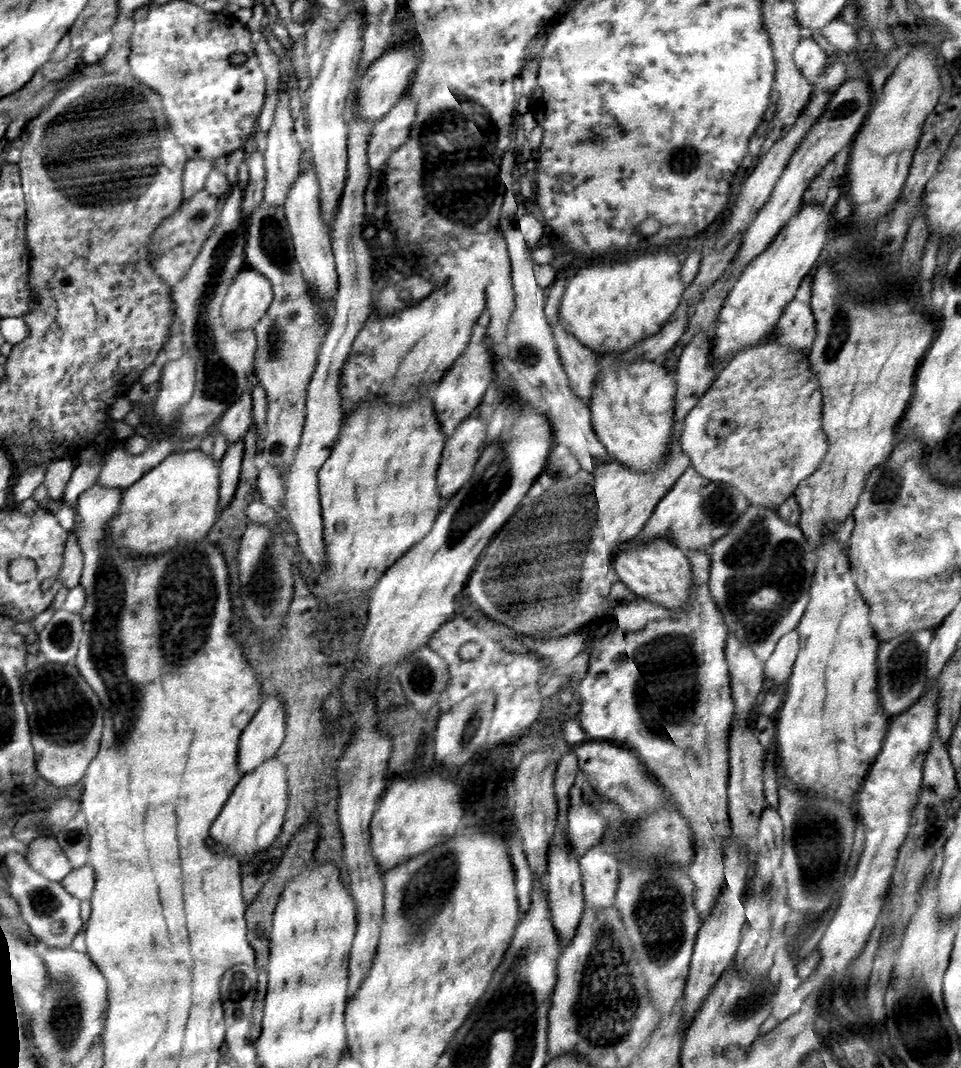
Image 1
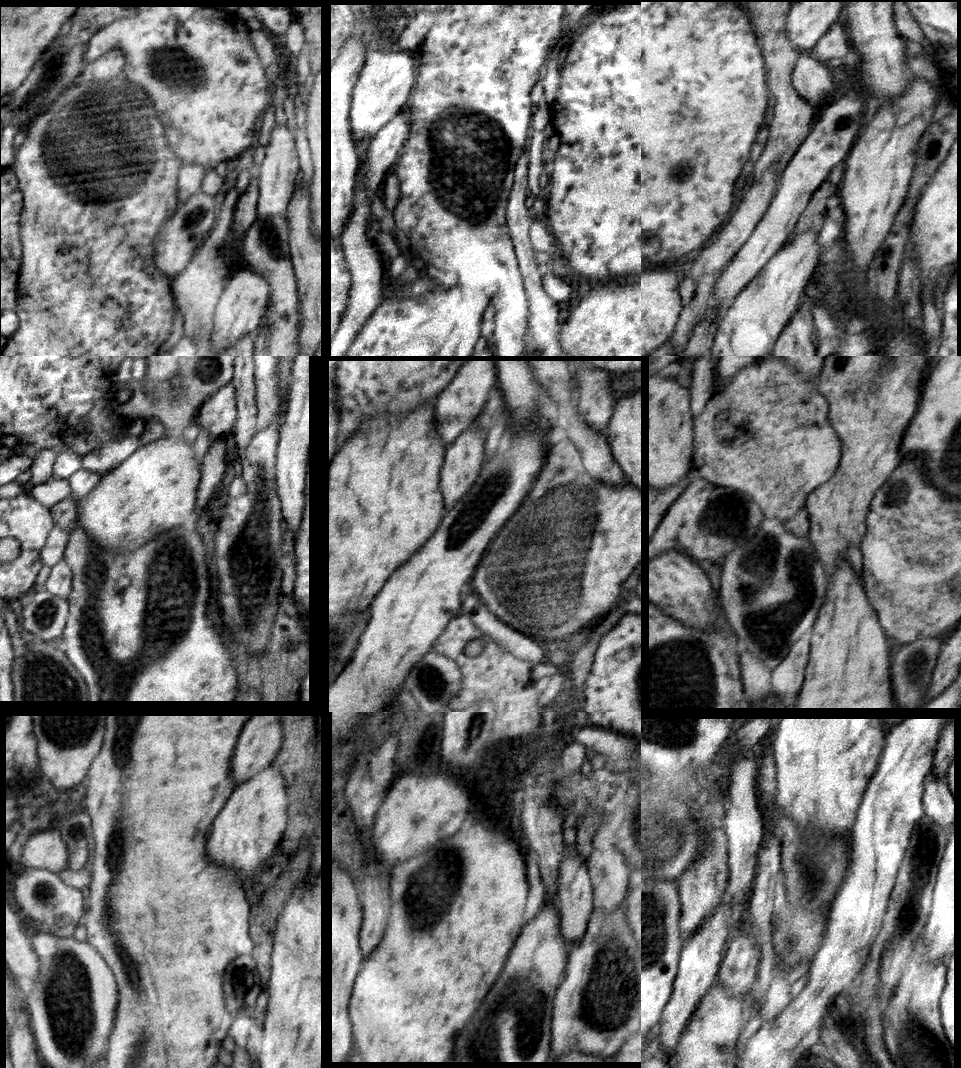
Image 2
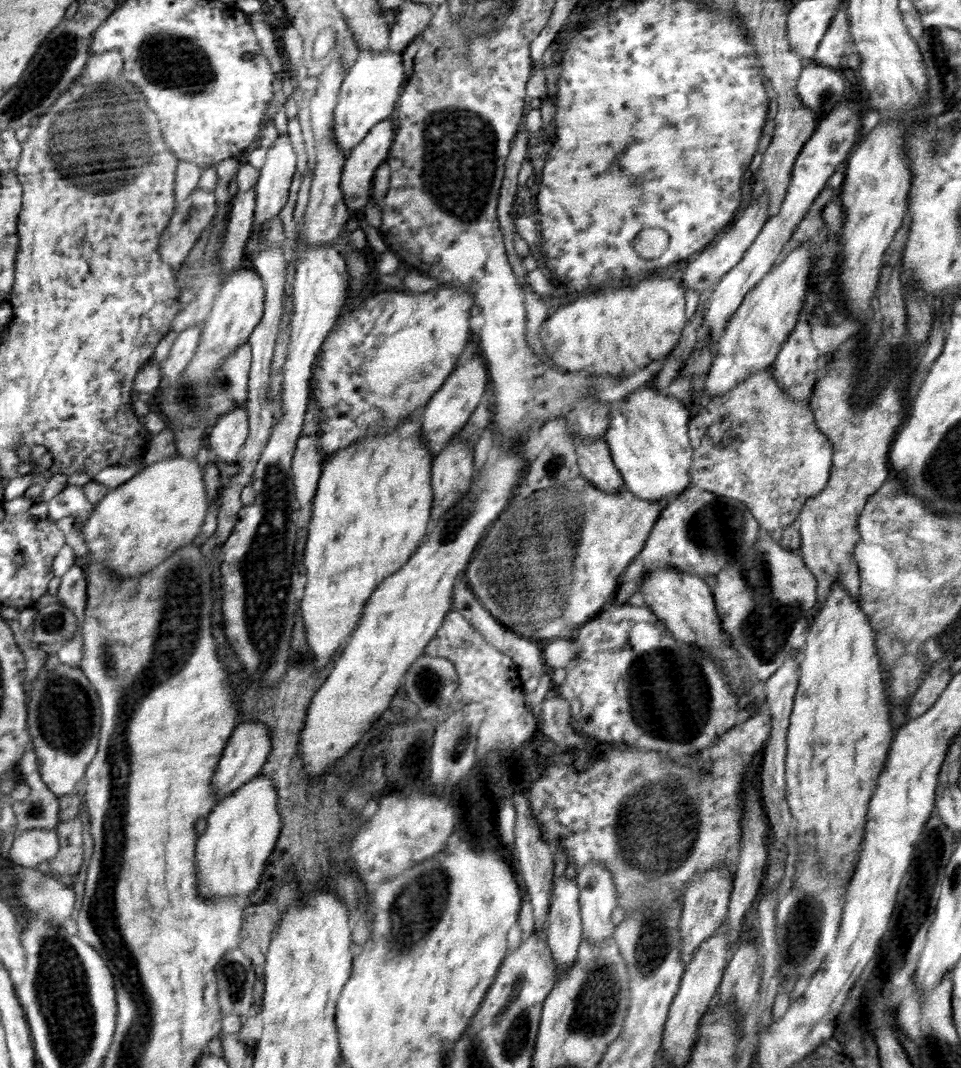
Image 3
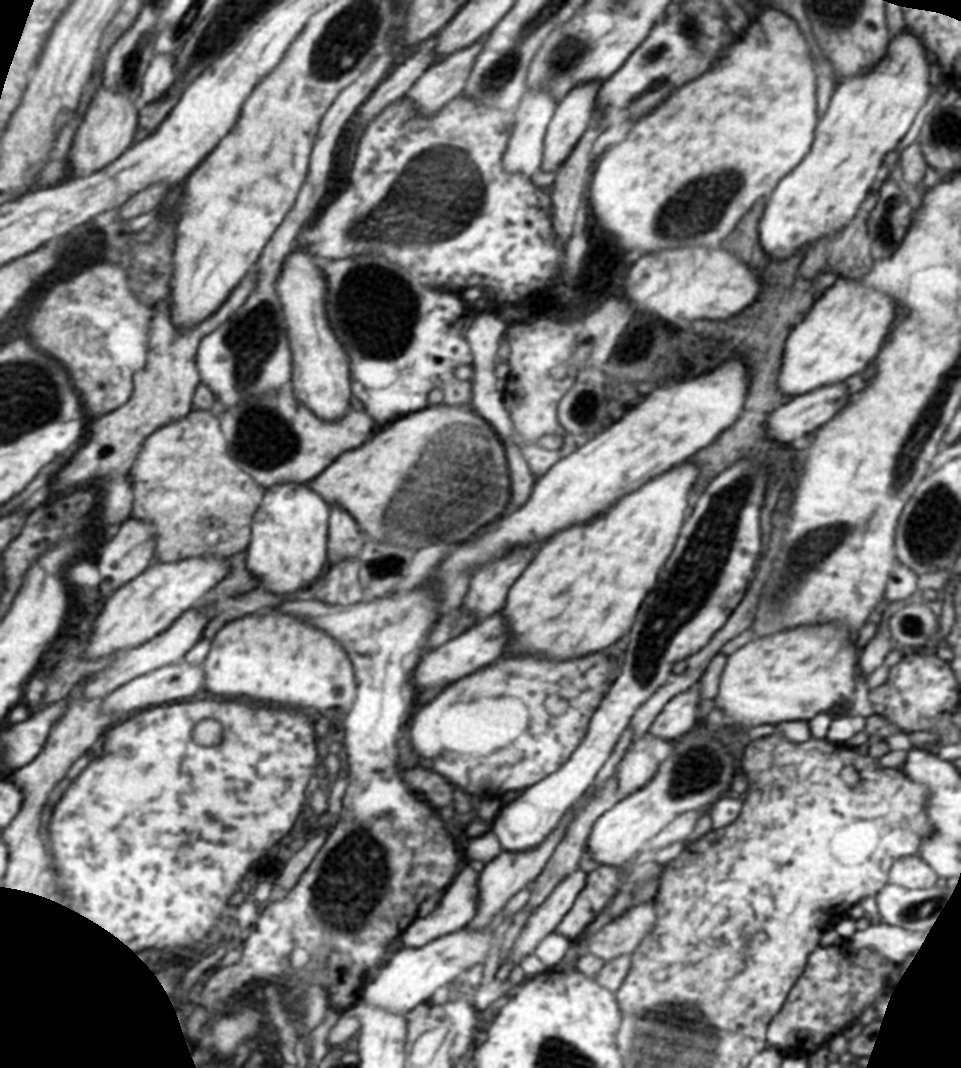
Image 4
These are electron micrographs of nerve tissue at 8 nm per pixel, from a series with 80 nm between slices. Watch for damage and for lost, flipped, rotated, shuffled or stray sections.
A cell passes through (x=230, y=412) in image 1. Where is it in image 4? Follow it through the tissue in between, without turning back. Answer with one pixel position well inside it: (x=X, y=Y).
(x=678, y=714)

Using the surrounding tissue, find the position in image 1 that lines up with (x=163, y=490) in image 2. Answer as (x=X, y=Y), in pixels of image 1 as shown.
(x=178, y=510)

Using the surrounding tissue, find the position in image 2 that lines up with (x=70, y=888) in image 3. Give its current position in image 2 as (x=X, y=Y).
(x=76, y=892)

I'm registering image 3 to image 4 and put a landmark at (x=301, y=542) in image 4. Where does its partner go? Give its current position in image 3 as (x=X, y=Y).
(x=642, y=455)

